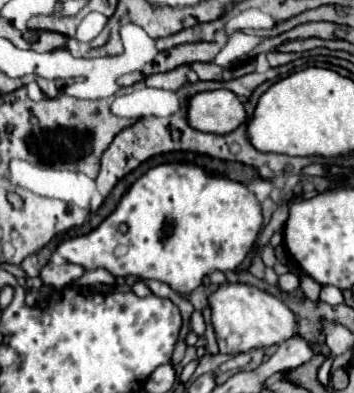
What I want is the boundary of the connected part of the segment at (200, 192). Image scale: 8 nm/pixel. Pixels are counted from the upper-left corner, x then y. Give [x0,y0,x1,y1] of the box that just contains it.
[57,162,261,292]

